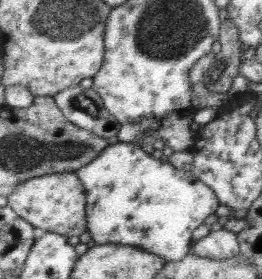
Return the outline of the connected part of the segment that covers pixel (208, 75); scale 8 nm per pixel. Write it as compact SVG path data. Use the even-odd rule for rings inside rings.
M223 17L220 28L220 52L214 56L213 64L206 70L202 84L209 92L228 93L232 79L239 75L241 55L245 47L240 43L240 33L234 21Z

